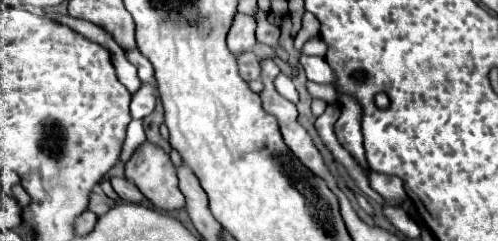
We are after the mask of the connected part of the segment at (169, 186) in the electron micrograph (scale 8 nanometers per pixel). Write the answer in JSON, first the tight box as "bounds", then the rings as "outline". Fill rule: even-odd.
{"bounds":[125,142,185,210],"outline":[[[143,142],[135,150],[133,158],[125,164],[125,178],[131,180],[159,210],[177,210],[185,206],[185,198],[177,188],[175,166],[155,144]]]}

